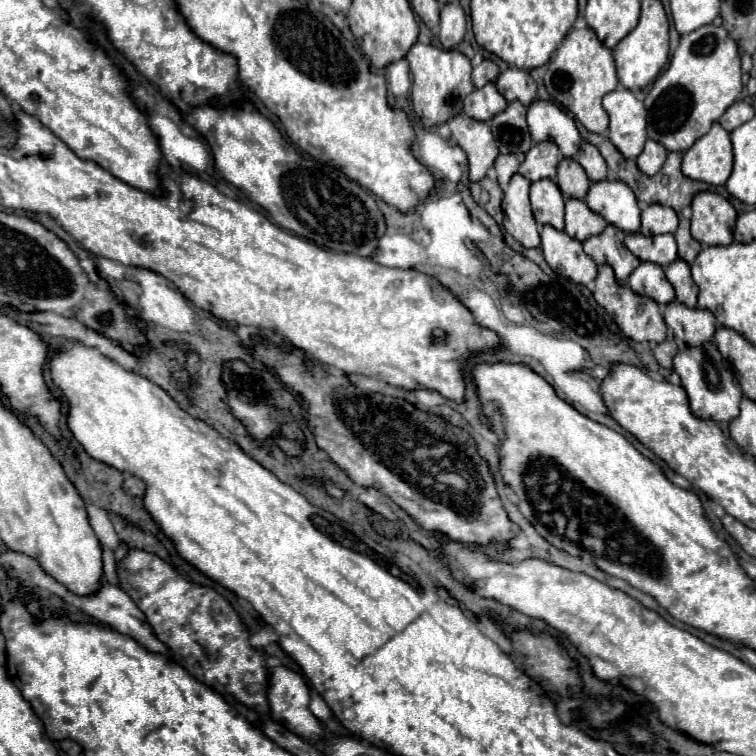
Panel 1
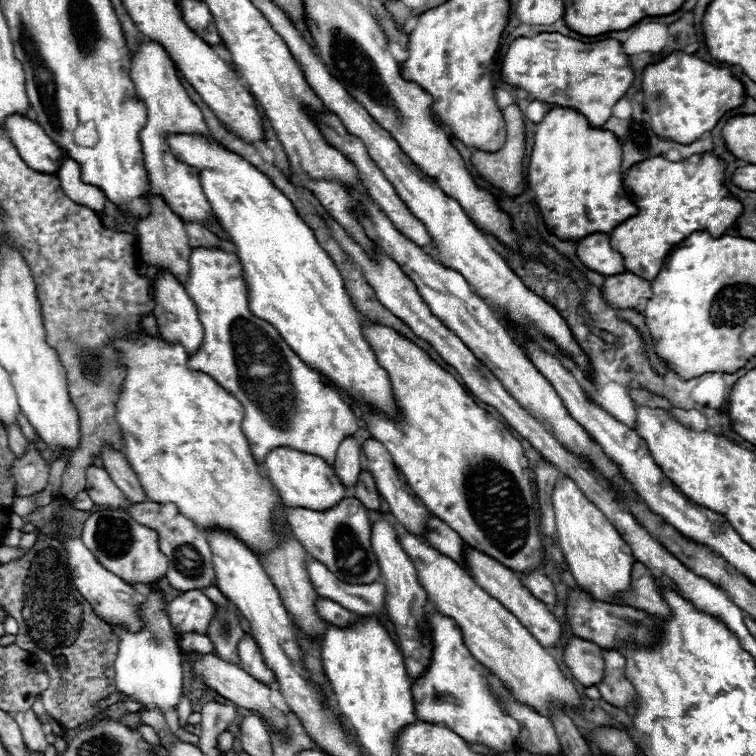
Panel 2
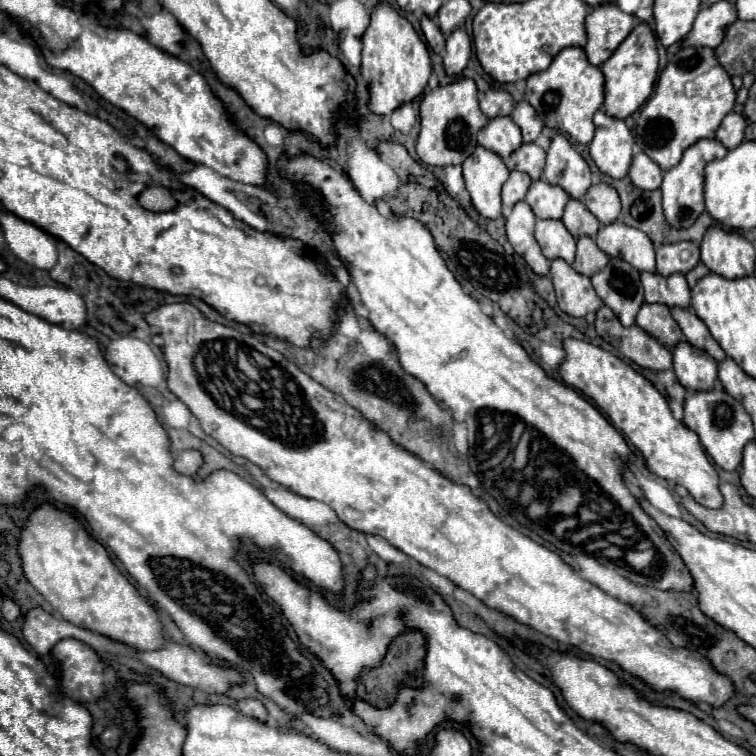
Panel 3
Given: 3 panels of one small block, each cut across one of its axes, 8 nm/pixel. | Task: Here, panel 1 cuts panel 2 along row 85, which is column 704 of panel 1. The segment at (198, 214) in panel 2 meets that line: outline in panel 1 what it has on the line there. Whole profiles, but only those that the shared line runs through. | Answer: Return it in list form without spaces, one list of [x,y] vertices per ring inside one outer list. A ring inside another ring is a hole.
[[[714,122],[710,132],[696,140],[694,146],[684,154],[682,172],[688,178],[722,186],[732,174],[732,160],[734,154],[730,134],[718,122]]]

